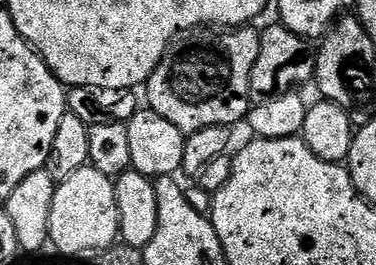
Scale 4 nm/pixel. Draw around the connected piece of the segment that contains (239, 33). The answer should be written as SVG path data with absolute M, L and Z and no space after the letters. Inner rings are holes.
M246 25L224 33L197 33L174 42L147 84L151 110L167 117L186 136L199 129L232 128L233 123L242 122L251 110L251 69L261 44L261 31L253 29Z

